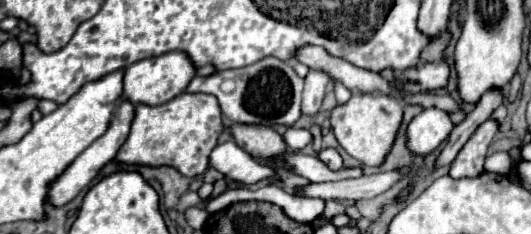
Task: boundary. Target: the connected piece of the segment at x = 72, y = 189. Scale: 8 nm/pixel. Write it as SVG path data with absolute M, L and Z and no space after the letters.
M124 100L124 102L120 104L120 108L116 110L116 114L114 114L114 118L112 118L112 124L108 126L106 134L100 136L98 140L94 140L56 180L52 180L52 188L48 188L48 196L46 196L46 202L48 202L50 206L60 208L60 206L68 204L70 200L74 200L86 186L90 186L90 182L98 176L98 172L116 156L118 148L124 144L124 140L126 140L126 136L128 136L128 130L130 130L132 118L134 118L134 104L130 104L130 102Z

